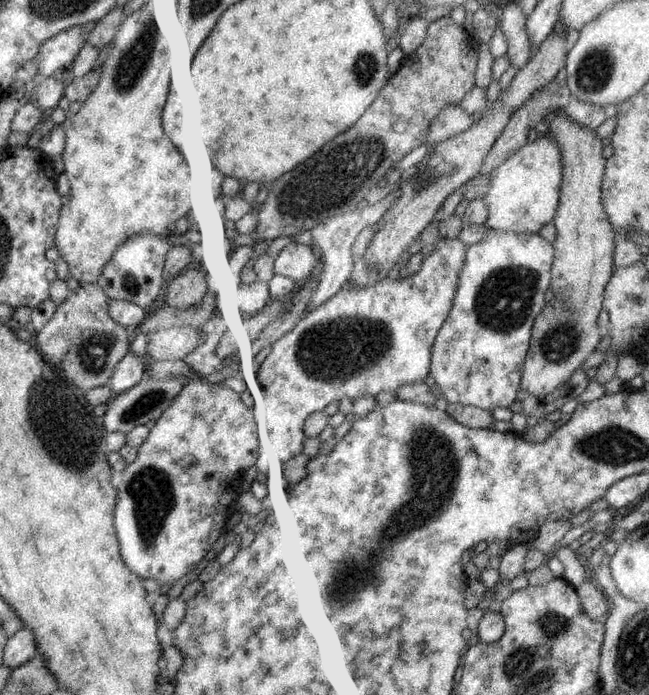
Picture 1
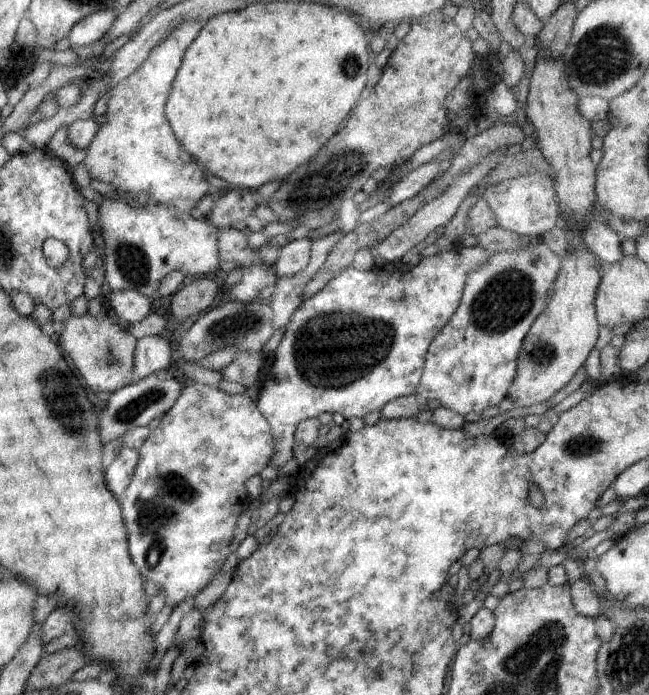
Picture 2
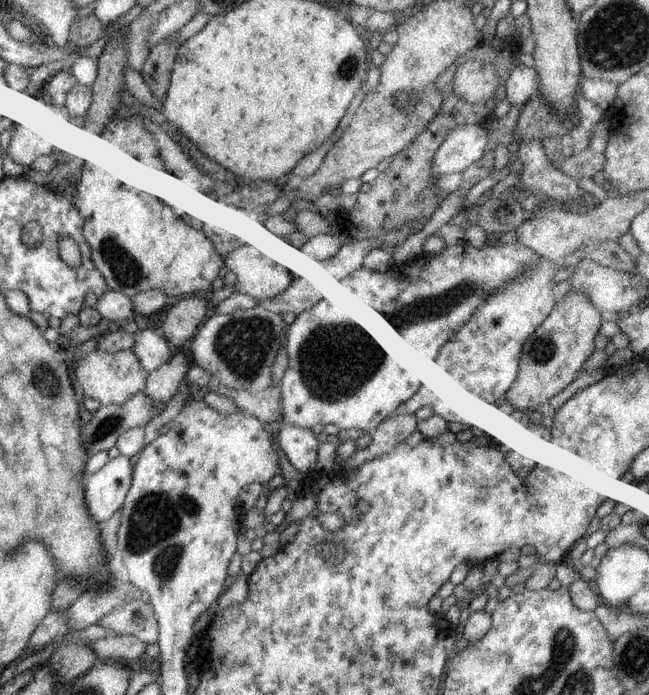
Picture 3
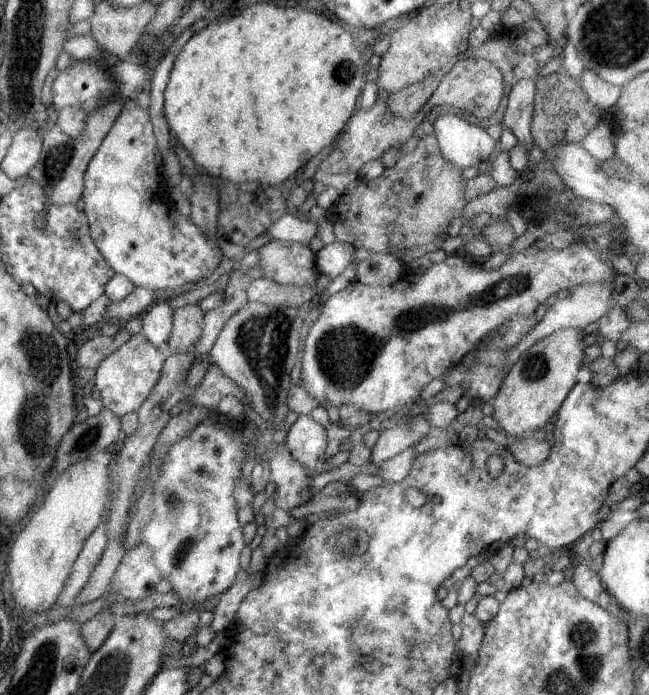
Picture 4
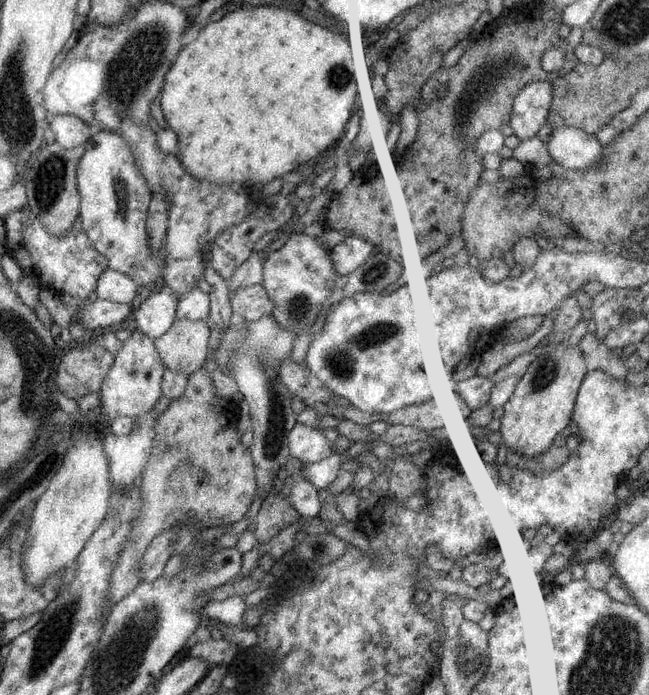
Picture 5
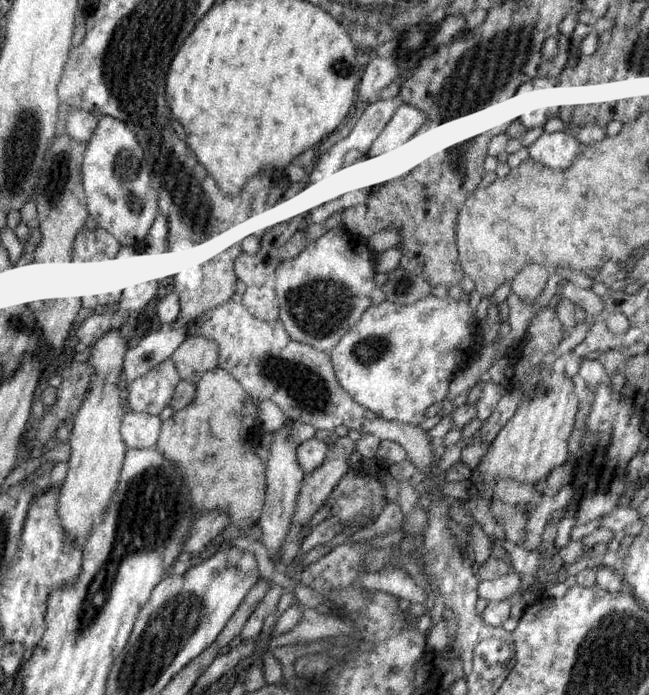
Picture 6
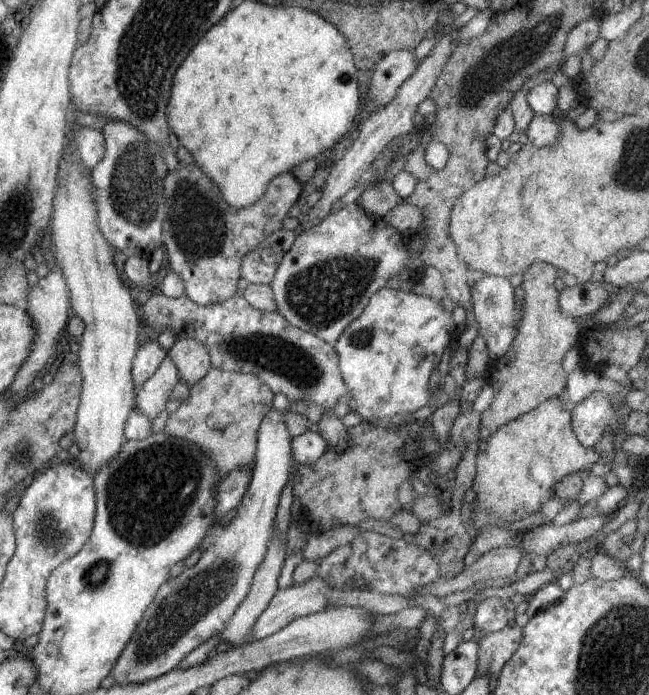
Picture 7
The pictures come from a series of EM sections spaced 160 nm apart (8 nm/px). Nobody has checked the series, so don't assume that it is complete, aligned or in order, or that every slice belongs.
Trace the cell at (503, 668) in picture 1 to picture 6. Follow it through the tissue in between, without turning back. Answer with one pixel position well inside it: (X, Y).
(585, 664)

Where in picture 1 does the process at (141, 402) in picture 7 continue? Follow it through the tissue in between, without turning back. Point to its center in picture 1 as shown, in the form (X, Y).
(82, 340)

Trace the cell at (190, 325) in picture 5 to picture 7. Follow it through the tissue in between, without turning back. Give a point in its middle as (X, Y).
(192, 359)

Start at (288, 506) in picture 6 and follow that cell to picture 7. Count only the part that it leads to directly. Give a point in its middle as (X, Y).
(238, 631)

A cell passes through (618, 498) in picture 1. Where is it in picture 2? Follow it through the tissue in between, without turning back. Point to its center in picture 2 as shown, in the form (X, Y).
(628, 486)

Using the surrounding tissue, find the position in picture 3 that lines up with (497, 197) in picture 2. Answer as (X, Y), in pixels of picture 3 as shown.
(501, 191)

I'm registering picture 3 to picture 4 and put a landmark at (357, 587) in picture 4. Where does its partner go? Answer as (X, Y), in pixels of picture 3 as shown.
(348, 601)

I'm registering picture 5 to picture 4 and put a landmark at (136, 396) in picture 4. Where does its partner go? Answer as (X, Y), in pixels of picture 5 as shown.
(128, 398)

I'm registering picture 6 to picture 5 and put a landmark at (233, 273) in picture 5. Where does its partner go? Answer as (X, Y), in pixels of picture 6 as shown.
(248, 274)

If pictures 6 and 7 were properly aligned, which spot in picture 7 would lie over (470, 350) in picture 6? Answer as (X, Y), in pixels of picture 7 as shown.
(466, 339)

